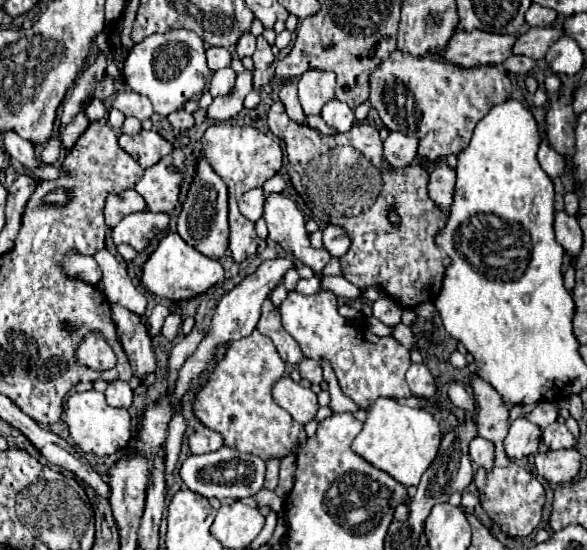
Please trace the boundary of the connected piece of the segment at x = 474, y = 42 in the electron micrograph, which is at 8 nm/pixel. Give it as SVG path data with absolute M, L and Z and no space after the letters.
M456 30L448 48L440 52L448 62L458 64L462 68L486 66L486 64L502 64L508 56L512 56L512 44L516 36L508 34L490 34L490 32L464 32Z

